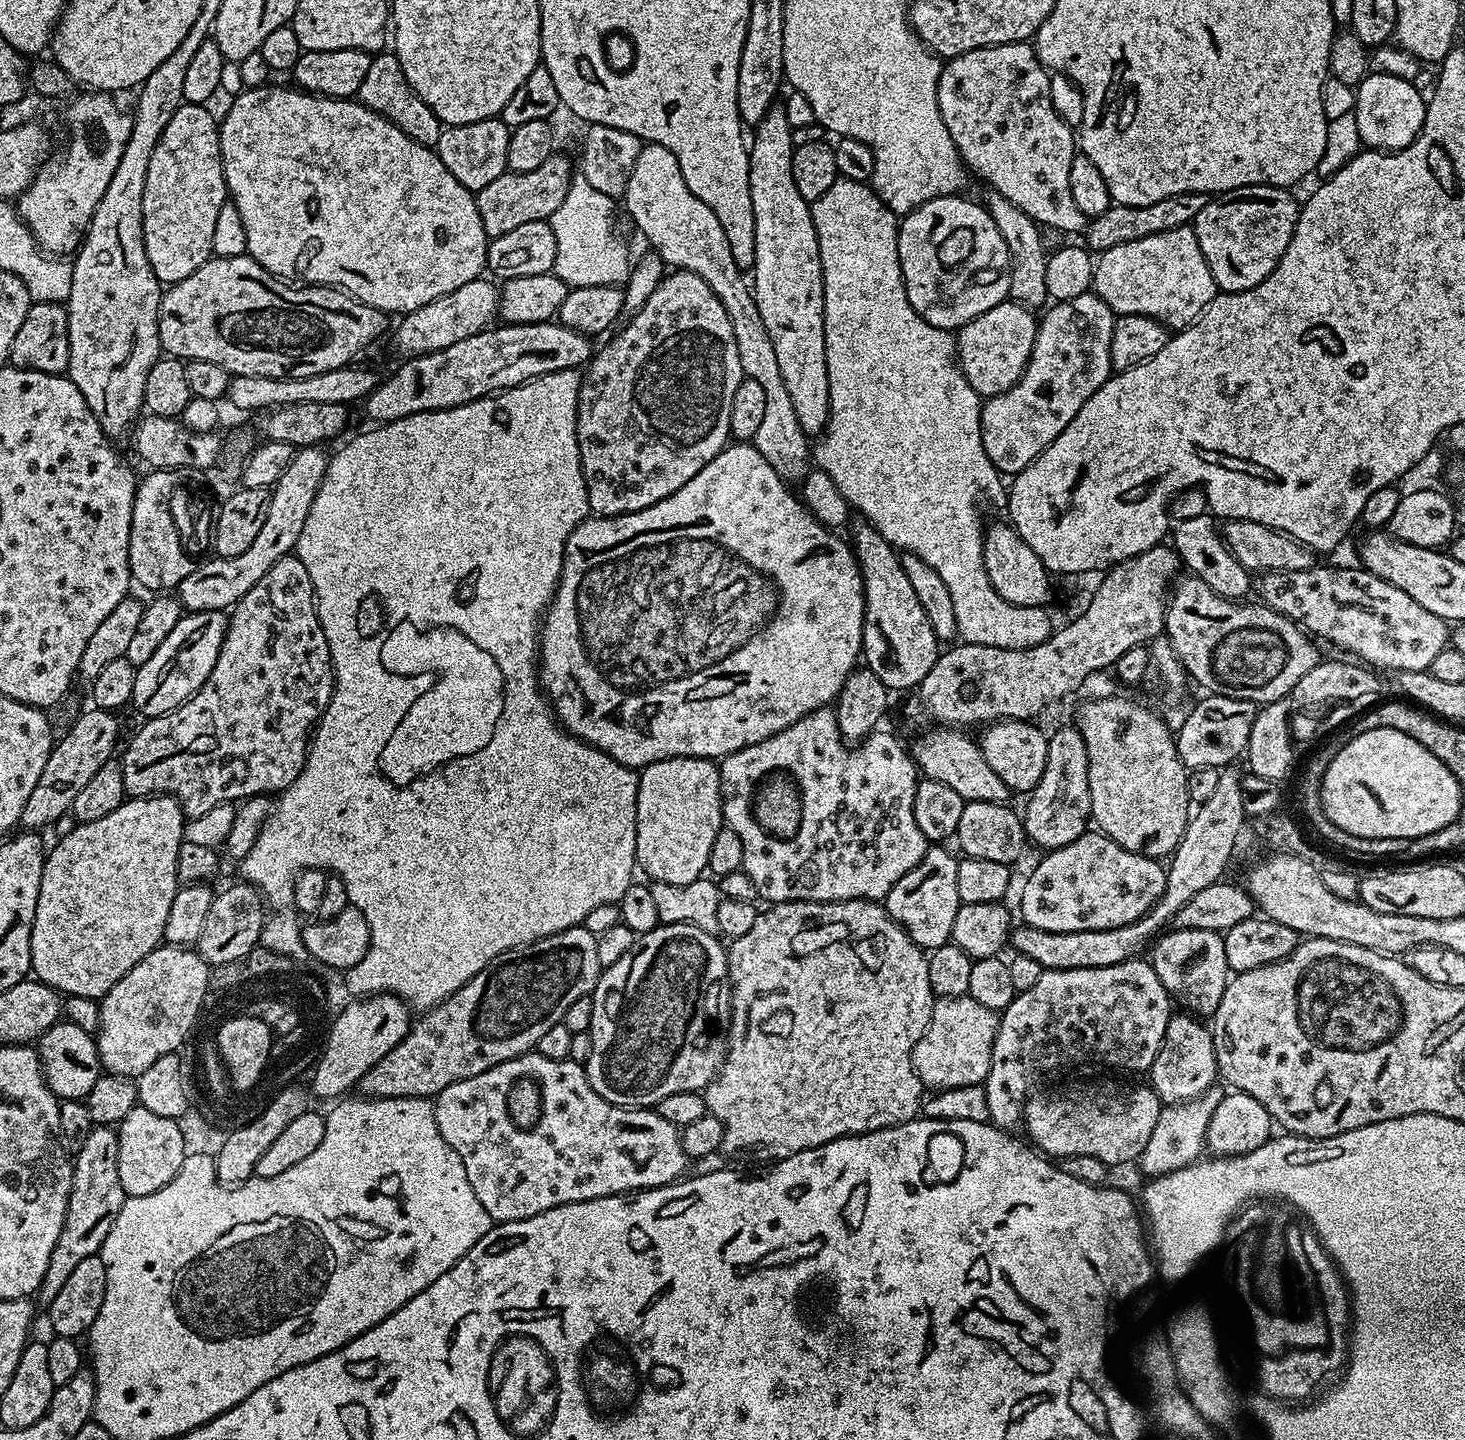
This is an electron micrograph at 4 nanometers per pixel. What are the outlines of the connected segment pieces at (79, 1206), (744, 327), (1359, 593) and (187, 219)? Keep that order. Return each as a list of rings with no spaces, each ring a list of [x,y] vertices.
[[[93,1127],[89,1136],[81,1139],[80,1153],[75,1153],[72,1166],[72,1189],[70,1198],[66,1206],[66,1222],[62,1226],[62,1234],[58,1234],[58,1242],[54,1242],[54,1254],[50,1254],[50,1266],[46,1266],[46,1274],[40,1283],[38,1300],[44,1306],[52,1303],[58,1290],[62,1290],[62,1285],[70,1278],[74,1271],[83,1260],[99,1253],[100,1247],[106,1242],[106,1234],[114,1226],[118,1214],[122,1210],[125,1202],[124,1191],[122,1190],[122,1178],[118,1178],[118,1131],[115,1127]]]
[[[643,147],[630,175],[624,197],[633,222],[654,246],[653,251],[661,257],[667,267],[698,274],[718,294],[732,320],[745,375],[753,378],[756,372],[772,372],[764,358],[762,344],[758,342],[757,312],[750,312],[753,302],[756,301],[751,285],[747,279],[744,280],[745,275],[741,271],[725,272],[722,268],[722,264],[732,264],[732,250],[717,214],[703,200],[694,196],[682,176],[680,162],[674,155],[672,164],[662,166],[660,162],[656,166],[652,162],[650,166],[648,160],[650,156],[646,156],[646,149]]]
[[[1309,566],[1293,572],[1266,572],[1262,579],[1264,581],[1259,582],[1258,590],[1260,586],[1264,595],[1262,600],[1267,607],[1281,612],[1289,620],[1295,620],[1313,637],[1349,648],[1355,657],[1373,669],[1389,668],[1393,674],[1427,672],[1434,658],[1449,647],[1449,621],[1438,618],[1438,614],[1430,614],[1430,610],[1414,602],[1406,590],[1398,590],[1398,586],[1378,578],[1363,567]]]
[[[183,103],[166,122],[158,142],[148,159],[146,186],[142,190],[142,226],[144,249],[150,266],[161,285],[171,286],[190,278],[213,255],[212,243],[222,206],[229,199],[228,182],[224,172],[224,158],[220,153],[220,126],[212,117],[211,107]]]

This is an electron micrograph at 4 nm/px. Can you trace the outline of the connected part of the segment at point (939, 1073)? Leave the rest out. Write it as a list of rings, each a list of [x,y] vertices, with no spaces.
[[[969,994],[937,999],[928,1029],[912,1051],[912,1067],[920,1076],[921,1085],[932,1088],[928,1090],[943,1090],[983,1084],[992,1065],[997,1029],[997,1013]]]

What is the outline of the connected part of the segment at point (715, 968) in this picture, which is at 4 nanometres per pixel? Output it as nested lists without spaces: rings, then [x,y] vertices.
[[[661,924],[650,930],[648,933],[641,935],[637,939],[635,946],[621,958],[620,961],[614,962],[613,965],[605,967],[600,973],[600,980],[597,982],[594,991],[591,993],[593,1005],[600,1004],[620,1004],[620,1028],[607,1028],[600,1022],[593,1023],[590,1029],[592,1036],[592,1045],[588,1048],[588,1060],[586,1059],[586,1071],[588,1081],[594,1086],[594,1090],[606,1102],[610,1102],[619,1108],[647,1108],[651,1109],[662,1099],[678,1094],[679,1092],[695,1092],[704,1090],[711,1085],[718,1069],[722,1064],[722,1052],[719,1052],[714,1045],[708,1041],[708,1023],[712,1020],[712,1012],[708,1009],[708,995],[712,992],[712,987],[728,976],[728,957],[726,955],[725,945],[720,945],[721,941],[715,935],[706,930],[702,930],[696,924]]]

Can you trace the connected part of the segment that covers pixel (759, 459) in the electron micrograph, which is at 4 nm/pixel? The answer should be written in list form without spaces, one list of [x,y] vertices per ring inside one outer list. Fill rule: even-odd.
[[[748,442],[729,443],[682,490],[646,510],[625,516],[593,515],[572,531],[564,547],[564,569],[542,622],[538,676],[564,731],[592,744],[627,768],[642,770],[659,760],[679,756],[715,761],[749,744],[762,742],[817,708],[831,705],[861,659],[864,575],[853,545],[839,540],[835,531],[821,524],[799,495],[792,496],[788,489],[791,487],[775,472],[763,451],[752,446]]]

